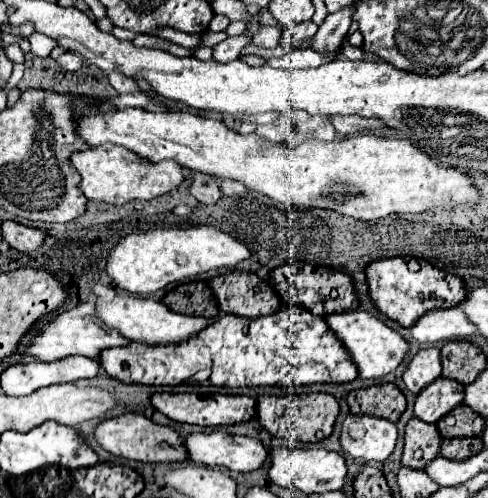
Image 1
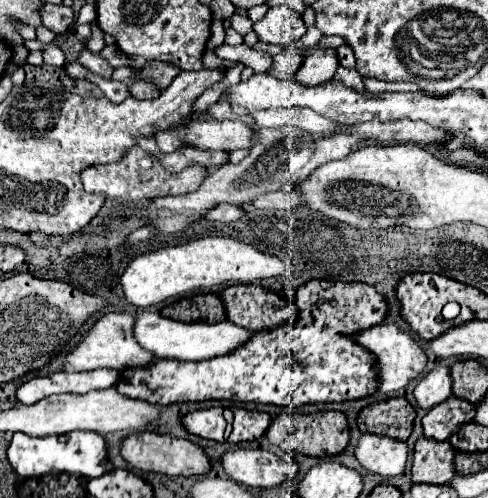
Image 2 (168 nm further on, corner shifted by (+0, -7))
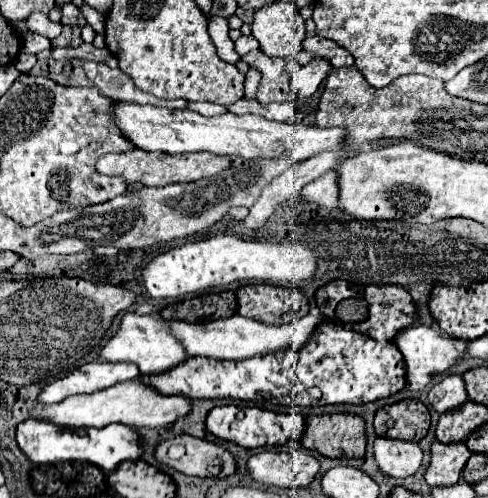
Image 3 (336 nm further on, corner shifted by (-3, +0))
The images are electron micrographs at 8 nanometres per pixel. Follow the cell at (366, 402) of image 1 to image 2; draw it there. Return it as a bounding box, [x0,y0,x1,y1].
[356,398,416,440]

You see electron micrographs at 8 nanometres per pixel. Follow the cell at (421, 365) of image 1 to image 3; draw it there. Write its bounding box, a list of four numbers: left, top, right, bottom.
[429,375,467,413]

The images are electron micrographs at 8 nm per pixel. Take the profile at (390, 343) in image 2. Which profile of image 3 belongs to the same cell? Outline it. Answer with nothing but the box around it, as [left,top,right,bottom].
[395,325,467,391]

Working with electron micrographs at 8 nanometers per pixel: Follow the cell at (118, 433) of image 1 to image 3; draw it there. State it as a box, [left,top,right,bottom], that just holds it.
[155,435,237,477]

